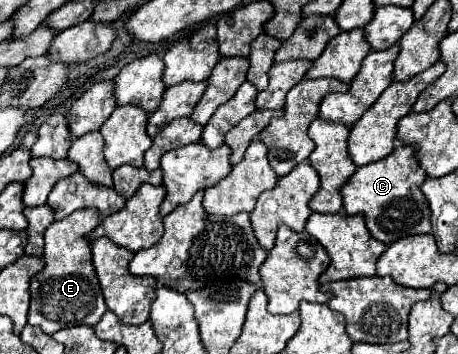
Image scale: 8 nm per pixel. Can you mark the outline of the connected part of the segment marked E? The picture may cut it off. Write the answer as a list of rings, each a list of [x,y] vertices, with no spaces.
[[[94,208],[76,210],[70,216],[56,220],[46,232],[44,248],[44,270],[30,280],[30,310],[28,324],[42,328],[46,334],[54,334],[68,326],[88,324],[94,326],[108,310],[98,286],[98,278],[92,266],[90,242],[84,238],[90,230],[100,224],[100,216]]]

